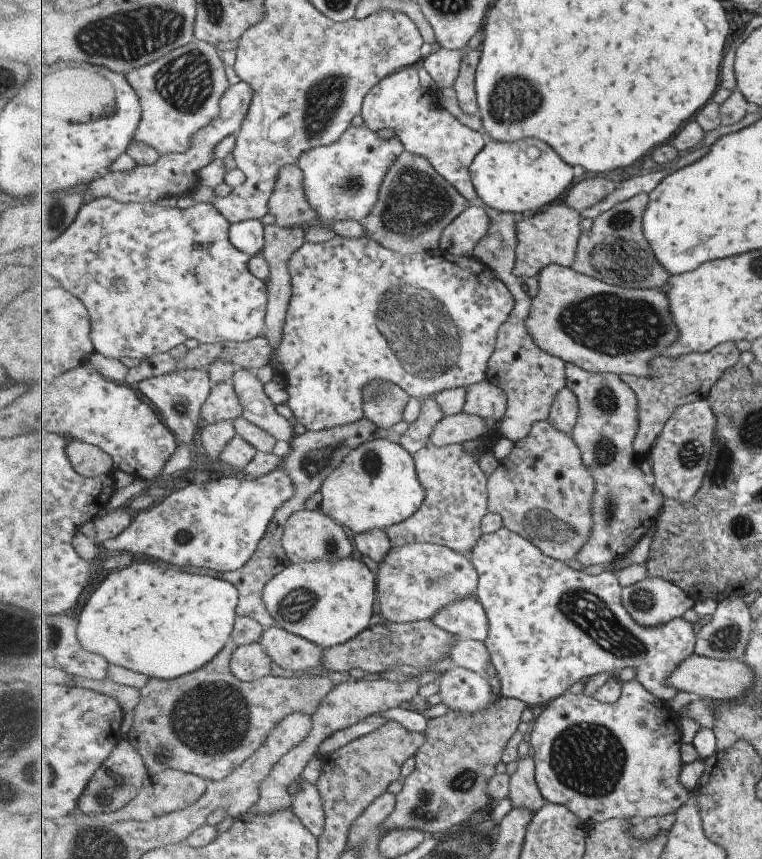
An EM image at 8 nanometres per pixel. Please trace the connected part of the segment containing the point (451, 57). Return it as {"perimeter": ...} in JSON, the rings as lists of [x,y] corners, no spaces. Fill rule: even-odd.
{"perimeter":[[[440,48],[423,59],[423,67],[440,89],[453,88],[459,76],[465,52]]]}

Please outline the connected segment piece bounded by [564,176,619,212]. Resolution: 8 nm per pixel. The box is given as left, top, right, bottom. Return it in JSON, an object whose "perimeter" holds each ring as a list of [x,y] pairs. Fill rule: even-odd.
{"perimeter":[[[593,176],[574,184],[566,192],[564,200],[571,208],[581,212],[606,199],[607,195],[615,192],[618,185],[613,180]]]}

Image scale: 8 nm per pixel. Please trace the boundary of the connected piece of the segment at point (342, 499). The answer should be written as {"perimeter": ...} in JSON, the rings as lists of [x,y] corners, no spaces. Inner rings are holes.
{"perimeter":[[[387,437],[364,442],[353,449],[333,474],[325,480],[320,493],[323,495],[323,502],[319,508],[334,517],[351,534],[364,533],[371,529],[383,529],[386,532],[386,528],[402,523],[413,516],[426,500],[426,489],[419,480],[414,455],[400,442],[391,442]]]}

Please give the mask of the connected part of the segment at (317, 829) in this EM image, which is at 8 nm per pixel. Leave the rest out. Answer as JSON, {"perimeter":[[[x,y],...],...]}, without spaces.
{"perimeter":[[[299,778],[301,782],[301,790],[293,795],[291,808],[296,812],[296,815],[303,821],[316,837],[323,834],[326,825],[326,814],[324,811],[324,800],[320,795],[318,785],[309,784]]]}

